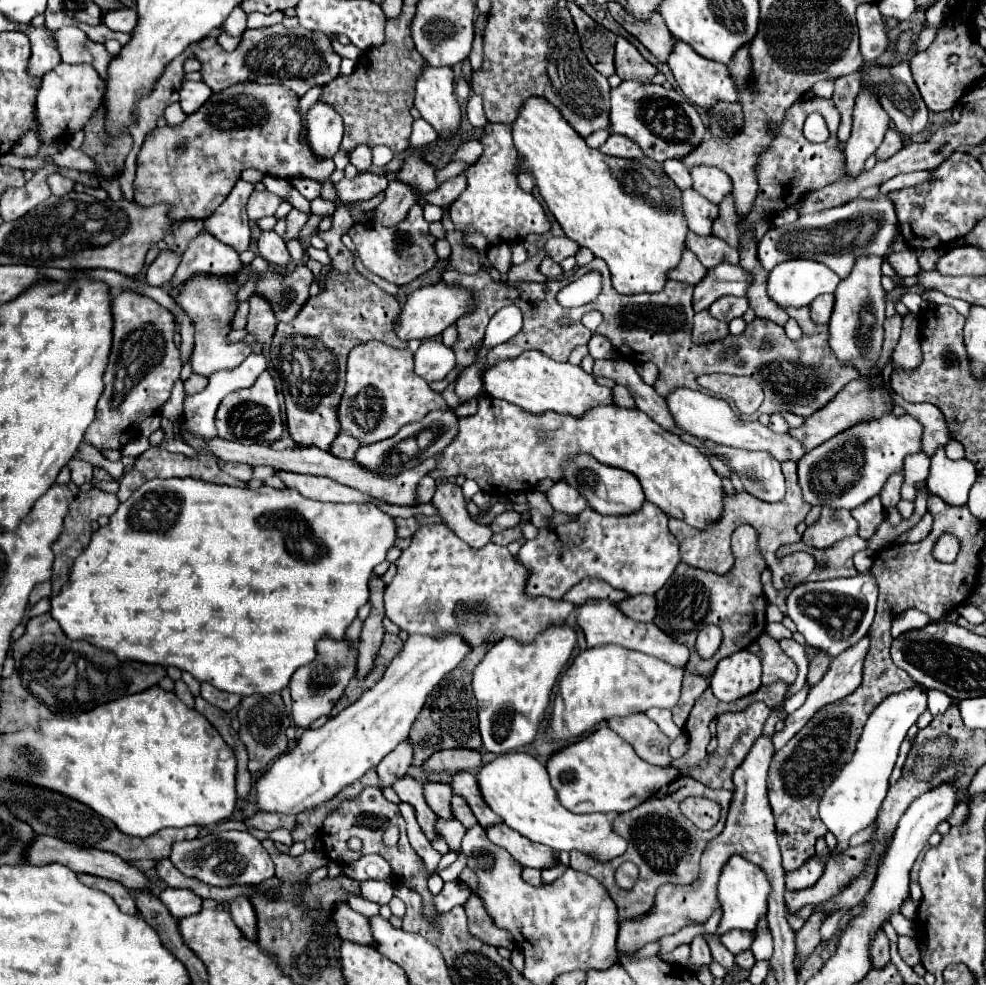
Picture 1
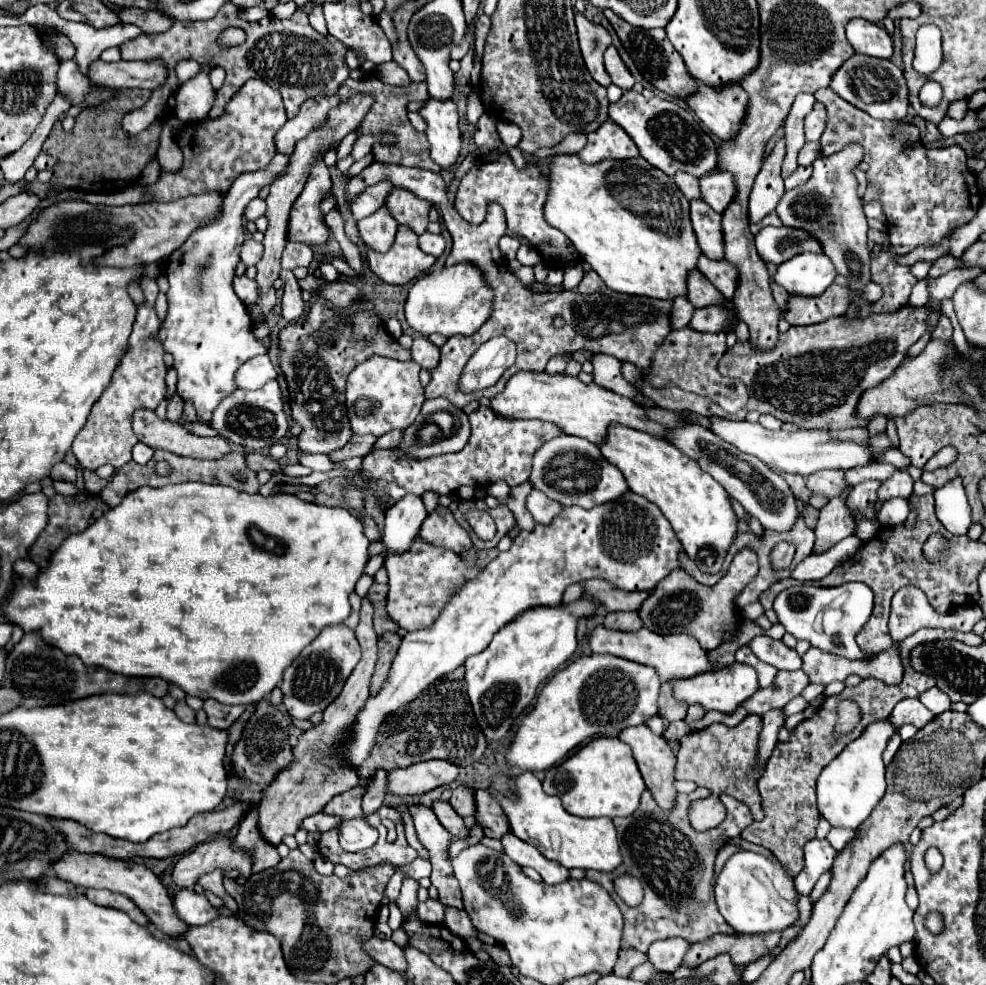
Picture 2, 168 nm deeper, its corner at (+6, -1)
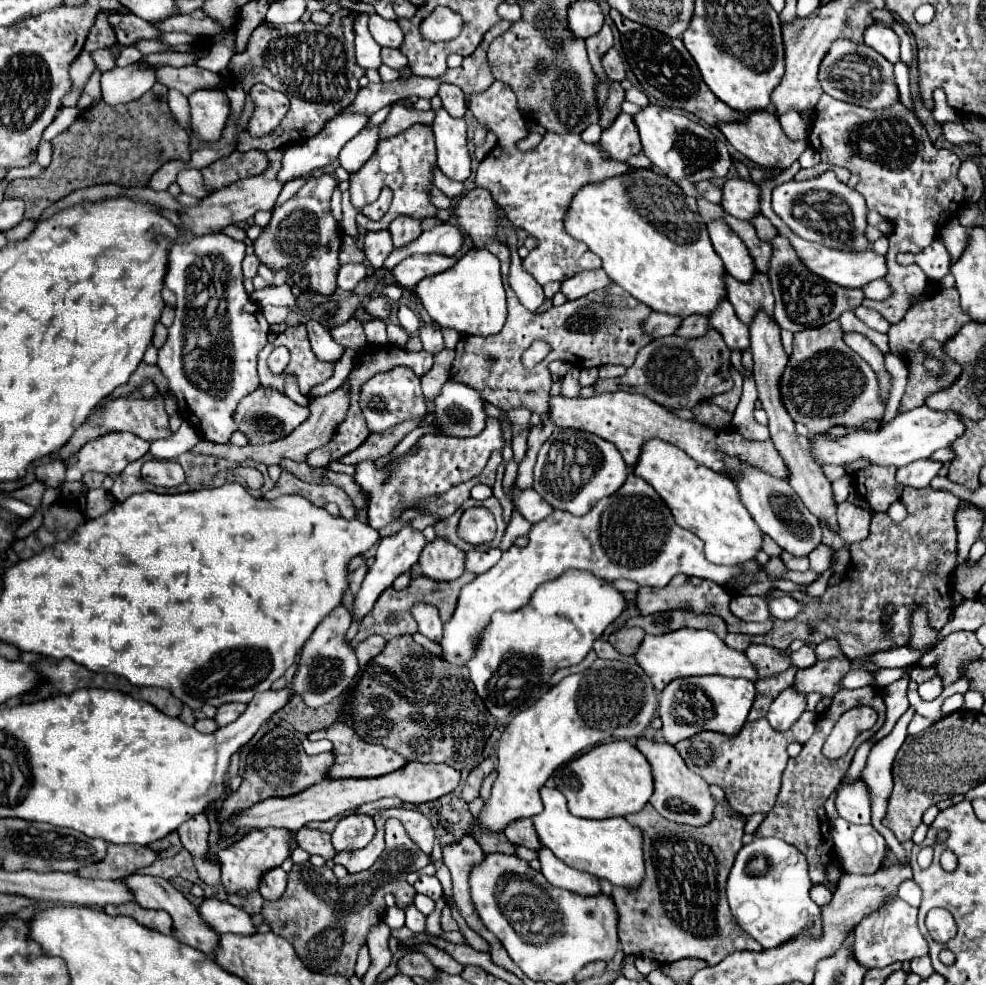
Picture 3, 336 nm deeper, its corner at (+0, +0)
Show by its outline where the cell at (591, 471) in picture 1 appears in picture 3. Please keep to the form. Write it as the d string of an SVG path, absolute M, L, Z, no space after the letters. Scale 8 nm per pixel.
M555 429L553 435L541 445L539 457L535 463L535 481L533 489L553 507L573 515L585 515L599 499L613 495L627 479L629 469L621 457L621 453L609 441L595 437L593 433L579 433L577 429Z

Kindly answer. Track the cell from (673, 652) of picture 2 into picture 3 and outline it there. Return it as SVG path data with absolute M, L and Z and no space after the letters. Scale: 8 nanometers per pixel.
M679 629L665 635L645 635L639 653L635 655L641 669L651 677L651 683L661 691L669 681L689 675L725 675L725 677L745 677L757 681L759 673L751 665L745 653L727 647L709 629Z

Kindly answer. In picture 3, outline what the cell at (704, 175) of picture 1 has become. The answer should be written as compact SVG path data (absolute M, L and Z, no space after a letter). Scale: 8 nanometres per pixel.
M727 179L723 185L723 209L737 219L749 221L761 213L759 185L743 179Z

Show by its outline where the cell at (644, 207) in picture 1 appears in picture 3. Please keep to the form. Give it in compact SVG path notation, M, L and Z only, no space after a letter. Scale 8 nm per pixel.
M631 169L627 177L613 177L597 185L585 185L573 199L567 211L565 229L571 237L583 241L595 255L601 257L605 273L631 293L639 303L653 311L687 317L709 317L717 305L725 299L725 267L715 253L707 225L697 211L695 199L687 197L669 177L651 169Z

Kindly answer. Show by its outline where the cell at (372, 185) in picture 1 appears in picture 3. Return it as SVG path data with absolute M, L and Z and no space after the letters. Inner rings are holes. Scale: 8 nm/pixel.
M415 123L407 131L379 141L379 147L373 153L373 157L357 173L351 175L351 187L349 187L351 205L355 209L363 209L365 205L373 203L373 199L379 197L383 187L389 187L393 191L393 203L389 207L389 213L381 221L371 221L359 211L357 225L363 227L365 231L383 231L383 229L389 229L391 221L399 215L407 215L415 219L435 217L437 207L429 201L435 167L437 167L435 165L435 139L431 133L431 125ZM429 171L431 171L431 181L429 181Z

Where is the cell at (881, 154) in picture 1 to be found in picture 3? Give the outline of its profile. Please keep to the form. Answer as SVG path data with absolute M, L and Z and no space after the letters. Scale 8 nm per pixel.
M823 93L815 107L807 139L819 151L823 163L845 167L849 173L859 175L855 191L865 197L867 209L875 209L891 221L893 237L889 237L889 253L885 255L889 267L885 279L893 287L893 295L885 301L865 299L863 305L879 311L889 323L899 323L929 279L919 265L905 267L897 263L897 253L919 253L925 249L941 225L953 219L955 209L965 203L965 191L957 179L961 161L955 159L955 153L937 149L929 139L923 139L919 119L901 103L871 111Z

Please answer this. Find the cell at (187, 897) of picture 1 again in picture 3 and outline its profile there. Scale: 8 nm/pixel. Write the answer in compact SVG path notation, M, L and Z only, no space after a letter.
M205 899L199 907L201 917L215 927L219 933L237 933L237 935L251 935L257 933L257 927L251 921L251 915L229 901L219 899Z

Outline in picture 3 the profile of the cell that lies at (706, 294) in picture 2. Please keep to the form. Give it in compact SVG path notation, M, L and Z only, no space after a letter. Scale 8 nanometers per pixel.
M723 301L709 321L711 327L721 333L731 351L743 353L745 349L749 349L749 327L741 323L739 317L735 317L733 305L729 301Z

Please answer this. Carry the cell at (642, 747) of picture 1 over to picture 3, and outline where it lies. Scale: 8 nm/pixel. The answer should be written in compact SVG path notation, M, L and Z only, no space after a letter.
M637 739L635 747L647 757L651 769L653 769L653 779L655 779L655 791L649 799L649 803L655 807L655 811L665 817L667 821L681 823L681 825L691 825L691 827L703 827L711 821L713 809L715 809L715 799L709 793L709 785L703 781L703 777L691 773L685 765L685 761L679 757L679 751L673 745L667 743L655 743L653 739Z

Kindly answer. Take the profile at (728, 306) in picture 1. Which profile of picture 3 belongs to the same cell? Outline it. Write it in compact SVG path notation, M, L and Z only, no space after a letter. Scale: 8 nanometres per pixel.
M691 315L691 317L685 317L679 325L679 329L675 331L675 335L679 337L687 337L687 339L693 339L693 337L703 337L707 333L709 325L707 325L707 319L705 317L699 317L699 315Z

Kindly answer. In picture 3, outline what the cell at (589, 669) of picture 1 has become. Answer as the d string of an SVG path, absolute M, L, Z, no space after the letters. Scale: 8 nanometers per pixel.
M595 659L583 673L567 675L505 725L497 749L499 775L477 823L491 833L503 833L511 821L541 813L539 789L559 765L599 743L641 737L657 711L657 703L651 679L631 659Z

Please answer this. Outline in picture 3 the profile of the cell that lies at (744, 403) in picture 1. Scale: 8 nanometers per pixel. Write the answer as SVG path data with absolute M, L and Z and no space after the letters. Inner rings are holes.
M709 329L705 337L693 341L693 345L689 349L681 343L683 343L683 339L679 339L677 335L659 337L659 339L649 341L637 353L635 363L627 369L627 373L623 377L597 379L593 385L593 389L595 389L593 395L607 393L607 391L627 391L627 393L645 395L651 401L655 401L667 409L693 409L697 403L733 389L733 381L729 375L731 351L727 349L723 337L719 333L715 333L715 329ZM705 345L711 345L711 349L707 351L707 357L703 357L703 361L699 361Z

